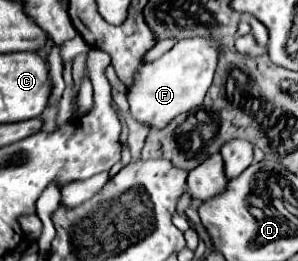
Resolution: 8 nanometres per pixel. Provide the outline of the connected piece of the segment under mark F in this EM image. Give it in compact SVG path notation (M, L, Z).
M195 36L189 40L179 40L161 58L143 64L135 74L135 84L127 92L131 114L147 126L161 128L177 114L199 106L207 88L213 82L213 74L219 60L219 46L219 40Z

